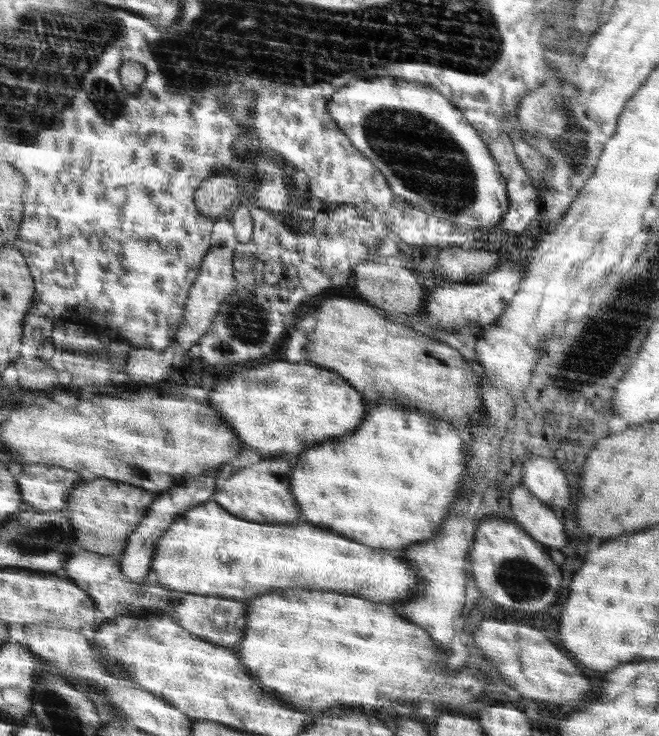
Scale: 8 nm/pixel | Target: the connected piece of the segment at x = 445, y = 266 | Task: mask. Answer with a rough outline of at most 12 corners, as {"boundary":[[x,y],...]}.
{"boundary":[[474,247],[438,252],[440,278],[488,280],[498,256]]}

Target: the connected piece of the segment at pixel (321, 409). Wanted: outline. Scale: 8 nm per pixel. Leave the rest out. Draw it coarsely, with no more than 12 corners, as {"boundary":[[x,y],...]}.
{"boundary":[[280,356],[213,382],[243,444],[293,458],[345,437],[370,404]]}

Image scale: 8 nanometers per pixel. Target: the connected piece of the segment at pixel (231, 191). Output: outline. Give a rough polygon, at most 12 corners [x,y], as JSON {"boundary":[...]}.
{"boundary":[[224,172],[197,190],[196,203],[213,220],[238,204],[236,179]]}

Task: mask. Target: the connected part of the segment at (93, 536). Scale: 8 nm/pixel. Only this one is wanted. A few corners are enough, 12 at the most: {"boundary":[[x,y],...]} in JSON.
{"boundary":[[113,479],[77,482],[76,548],[118,558],[154,501]]}

